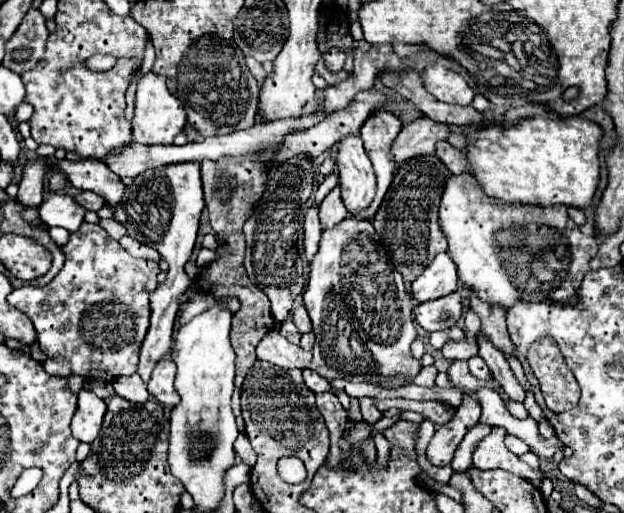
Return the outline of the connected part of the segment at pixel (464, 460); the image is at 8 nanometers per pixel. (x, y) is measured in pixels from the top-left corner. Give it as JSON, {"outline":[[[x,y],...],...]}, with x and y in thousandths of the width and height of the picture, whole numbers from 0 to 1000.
{"outline":[[[761,828],[748,848],[745,848],[745,856],[739,860],[739,867],[732,871],[732,879],[729,879],[729,891],[726,891],[726,899],[723,899],[723,910],[726,910],[726,918],[729,922],[739,922],[739,918],[748,918],[752,910],[755,910],[755,887],[758,887],[758,875],[764,871],[764,864],[768,864],[768,856],[774,856],[777,852],[777,844],[780,840],[787,840],[787,832],[780,832],[780,828]]]}

